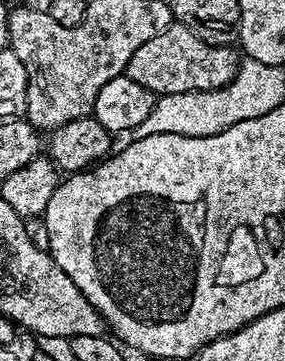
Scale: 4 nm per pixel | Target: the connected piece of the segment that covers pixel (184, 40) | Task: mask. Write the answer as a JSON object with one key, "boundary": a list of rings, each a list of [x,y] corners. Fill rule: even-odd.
{"boundary":[[[171,23],[159,36],[147,40],[127,60],[125,74],[135,84],[143,84],[155,95],[190,94],[221,88],[237,75],[239,54],[233,46],[216,46],[207,44],[191,32],[191,28],[183,28],[183,24]]]}

